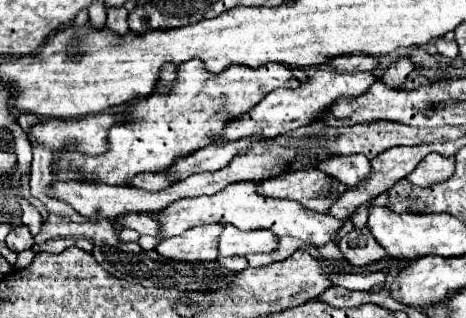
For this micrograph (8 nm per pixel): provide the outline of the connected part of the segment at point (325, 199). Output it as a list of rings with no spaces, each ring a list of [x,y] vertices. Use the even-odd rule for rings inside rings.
[[[302,169],[302,173],[284,173],[282,177],[260,183],[258,193],[264,197],[274,197],[274,199],[292,199],[316,213],[326,213],[328,207],[344,193],[344,185],[338,179],[322,173],[320,169]]]

